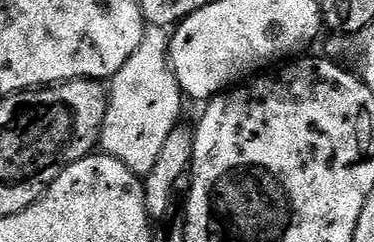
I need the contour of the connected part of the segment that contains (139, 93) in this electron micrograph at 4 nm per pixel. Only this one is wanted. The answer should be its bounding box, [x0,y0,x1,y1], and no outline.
[98,26,185,176]

